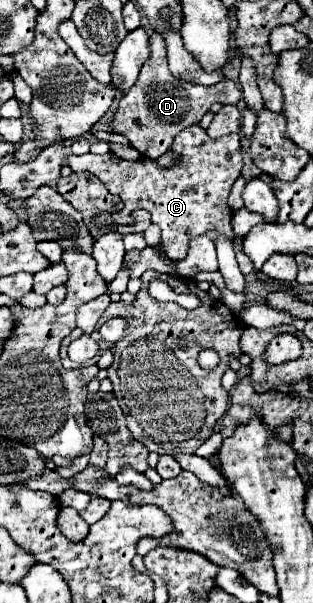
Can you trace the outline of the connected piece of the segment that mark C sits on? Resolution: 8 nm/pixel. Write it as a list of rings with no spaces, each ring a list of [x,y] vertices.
[[[191,125],[175,137],[169,151],[179,155],[179,161],[171,167],[159,167],[153,159],[141,157],[139,161],[123,161],[113,153],[105,155],[69,155],[69,167],[73,171],[89,171],[97,175],[105,187],[121,197],[125,213],[145,209],[151,213],[151,221],[161,227],[161,245],[165,255],[173,261],[185,259],[191,239],[205,235],[217,239],[221,235],[235,237],[231,229],[233,211],[227,205],[229,189],[241,175],[243,159],[237,133],[211,139],[201,125]]]

